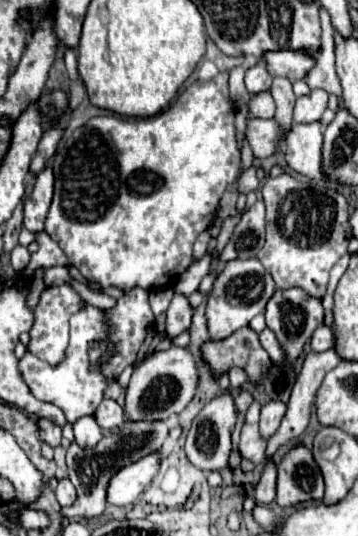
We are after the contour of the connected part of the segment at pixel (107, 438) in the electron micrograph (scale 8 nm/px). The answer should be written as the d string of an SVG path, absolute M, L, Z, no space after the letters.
M158 420L158 422L124 422L118 430L106 432L102 436L102 440L98 442L98 446L92 448L92 450L82 450L78 444L72 442L68 446L66 464L68 464L68 480L78 490L78 498L72 506L64 508L64 516L68 516L68 518L74 518L74 516L82 516L82 518L100 516L108 506L106 486L108 486L110 478L122 466L138 462L140 458L160 450L166 438L168 438L168 426L166 426L164 420Z

